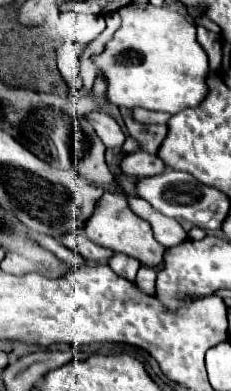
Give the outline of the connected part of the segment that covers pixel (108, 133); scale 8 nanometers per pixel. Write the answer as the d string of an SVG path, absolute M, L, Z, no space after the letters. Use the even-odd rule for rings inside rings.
M91 111L85 115L87 121L91 121L97 137L107 145L107 147L115 147L119 149L125 141L123 133L121 133L121 127L117 125L115 119L111 119L107 113L101 113L101 111Z

